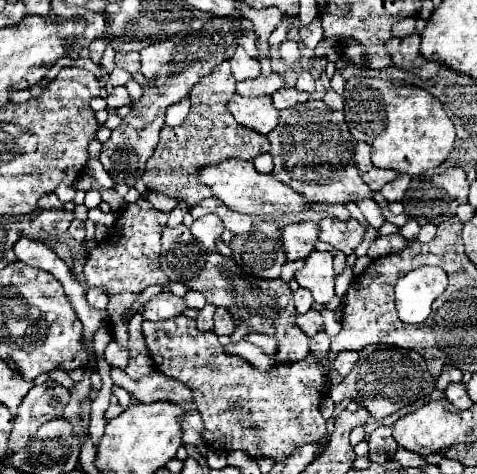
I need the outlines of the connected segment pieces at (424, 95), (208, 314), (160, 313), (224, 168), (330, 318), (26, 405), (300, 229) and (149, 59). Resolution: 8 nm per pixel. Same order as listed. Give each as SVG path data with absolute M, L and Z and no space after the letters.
M350 78L344 92L344 116L354 140L362 140L372 148L372 162L376 168L388 168L404 172L408 176L420 176L426 170L440 166L454 144L454 124L444 114L438 100L426 90L416 86L394 86L378 78Z
M204 306L202 310L200 310L200 314L196 316L196 328L200 330L200 332L210 332L212 330L212 316L214 316L214 306Z
M162 292L156 294L150 302L144 304L142 308L142 316L144 320L166 320L166 318L174 318L180 316L186 310L186 302L184 298L178 298L170 292Z
M224 160L218 164L204 164L198 174L198 182L212 190L212 196L218 198L224 206L240 214L258 214L266 218L276 218L288 212L308 210L310 204L302 200L292 188L284 186L274 178L274 174L256 172L254 164L246 164L242 160Z
M325 308L320 313L324 320L324 328L326 334L330 338L337 336L341 330L341 325L340 322L338 322L335 318L334 311L330 311L329 309Z
M44 384L34 386L26 394L22 406L18 408L14 430L12 430L12 436L10 436L10 450L14 452L14 450L22 448L22 444L28 444L30 436L34 436L34 432L44 422L58 418L58 416L62 416L60 406L52 406L50 398L48 398L48 402L44 402Z
M300 222L290 224L282 230L282 242L288 254L288 260L306 260L308 254L314 250L314 244L318 240L320 228L314 222Z
M154 42L148 48L140 50L142 74L146 78L154 78L156 72L160 70L160 66L170 60L172 52L174 52L174 44L172 42Z

